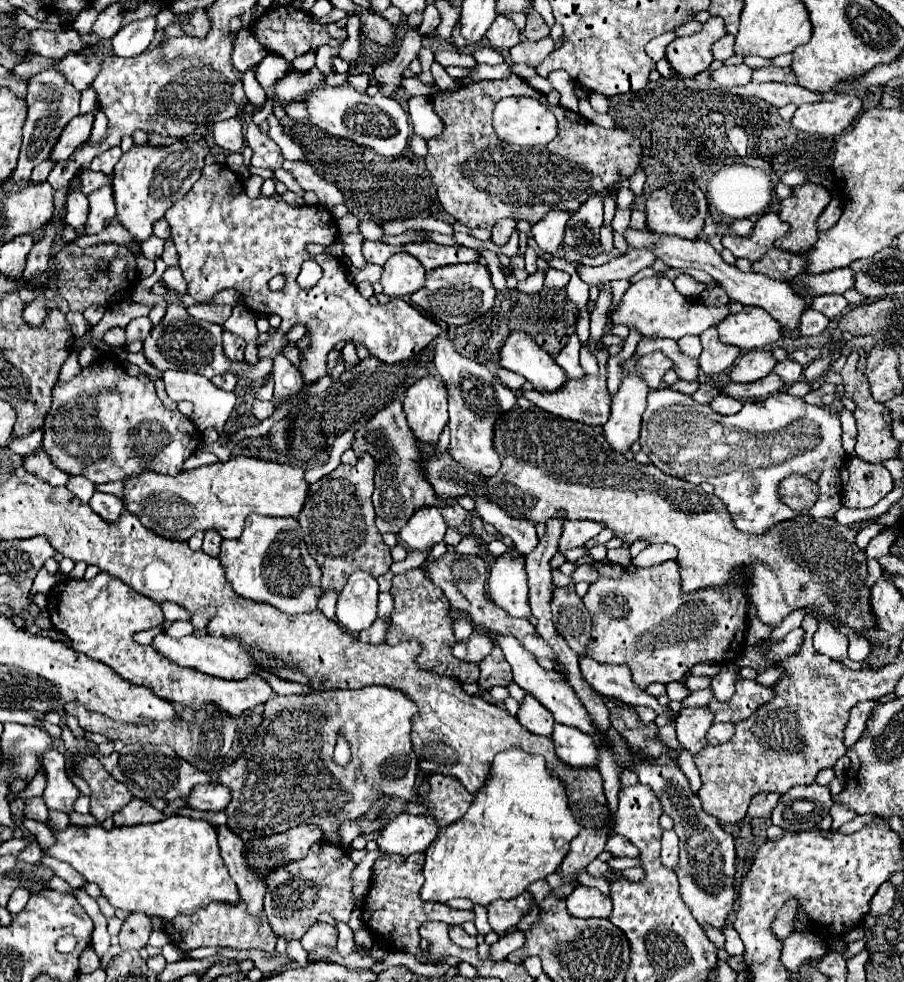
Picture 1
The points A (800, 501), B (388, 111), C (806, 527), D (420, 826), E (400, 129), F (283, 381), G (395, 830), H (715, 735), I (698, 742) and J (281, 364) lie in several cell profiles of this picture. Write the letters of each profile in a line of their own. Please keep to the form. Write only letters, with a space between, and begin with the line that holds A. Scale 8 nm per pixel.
A
B E
C
D G
F J
H
I

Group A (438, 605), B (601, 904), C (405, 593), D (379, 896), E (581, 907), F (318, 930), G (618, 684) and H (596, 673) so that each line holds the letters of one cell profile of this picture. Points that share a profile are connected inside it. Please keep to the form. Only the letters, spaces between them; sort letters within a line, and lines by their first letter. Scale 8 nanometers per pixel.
A C
B E
D
F
G H

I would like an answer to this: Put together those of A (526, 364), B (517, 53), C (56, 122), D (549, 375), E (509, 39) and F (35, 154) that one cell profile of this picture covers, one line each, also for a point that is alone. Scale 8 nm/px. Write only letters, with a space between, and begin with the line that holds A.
A D
B
C F
E

